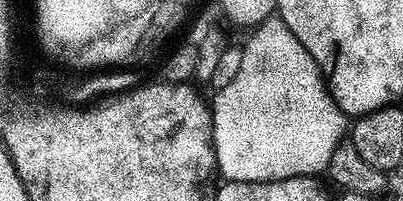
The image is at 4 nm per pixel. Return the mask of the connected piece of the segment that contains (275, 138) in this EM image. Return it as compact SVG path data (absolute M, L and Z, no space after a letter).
M270 17L258 23L248 33L249 40L244 41L242 46L242 60L240 62L239 73L226 86L218 90L211 99L211 110L213 112L213 148L217 154L218 172L226 180L234 179L235 181L255 181L256 183L266 183L268 179L286 179L287 177L303 176L320 176L329 166L331 153L335 151L338 143L342 142L344 133L347 131L347 117L339 109L339 105L333 100L329 93L326 80L323 78L323 72L318 67L317 62L303 49L303 41L287 29L287 25L280 17Z

